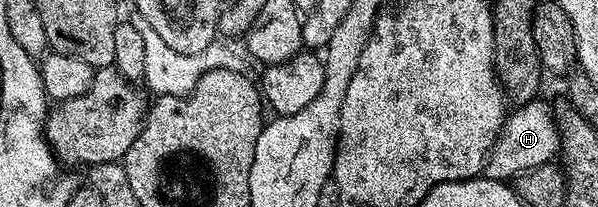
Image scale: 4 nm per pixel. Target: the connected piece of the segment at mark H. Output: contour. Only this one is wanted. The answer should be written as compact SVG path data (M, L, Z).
M543 98L518 105L503 121L503 128L487 155L482 175L489 180L514 181L525 170L533 170L542 164L550 164L559 156L559 122L556 109L550 108Z

